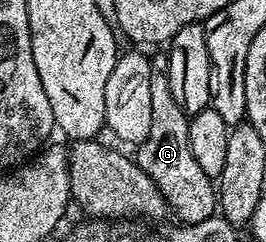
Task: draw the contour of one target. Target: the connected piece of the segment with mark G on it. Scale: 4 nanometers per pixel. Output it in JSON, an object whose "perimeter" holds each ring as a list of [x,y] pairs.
{"perimeter":[[[160,54],[160,56],[151,57],[151,67],[152,73],[150,74],[150,101],[151,101],[151,123],[150,123],[150,132],[146,136],[145,140],[135,149],[134,159],[142,170],[146,170],[146,174],[150,174],[150,178],[156,184],[158,190],[162,194],[164,201],[168,203],[169,213],[174,217],[177,216],[177,221],[180,224],[197,224],[198,222],[206,222],[206,218],[217,215],[218,212],[218,188],[214,183],[213,177],[206,175],[202,171],[202,166],[198,166],[198,161],[195,160],[193,152],[190,151],[190,138],[188,137],[188,121],[190,119],[189,113],[186,113],[182,110],[182,106],[178,106],[178,102],[174,102],[174,94],[170,94],[170,82],[168,81],[168,57],[167,55]]]}

